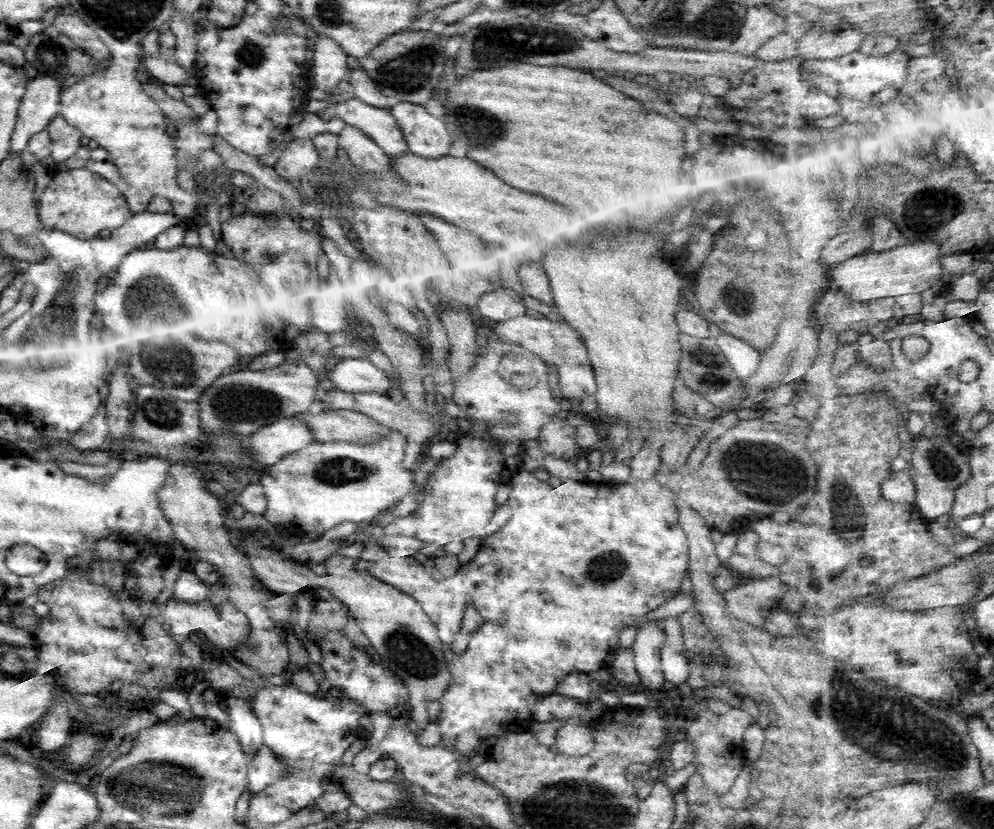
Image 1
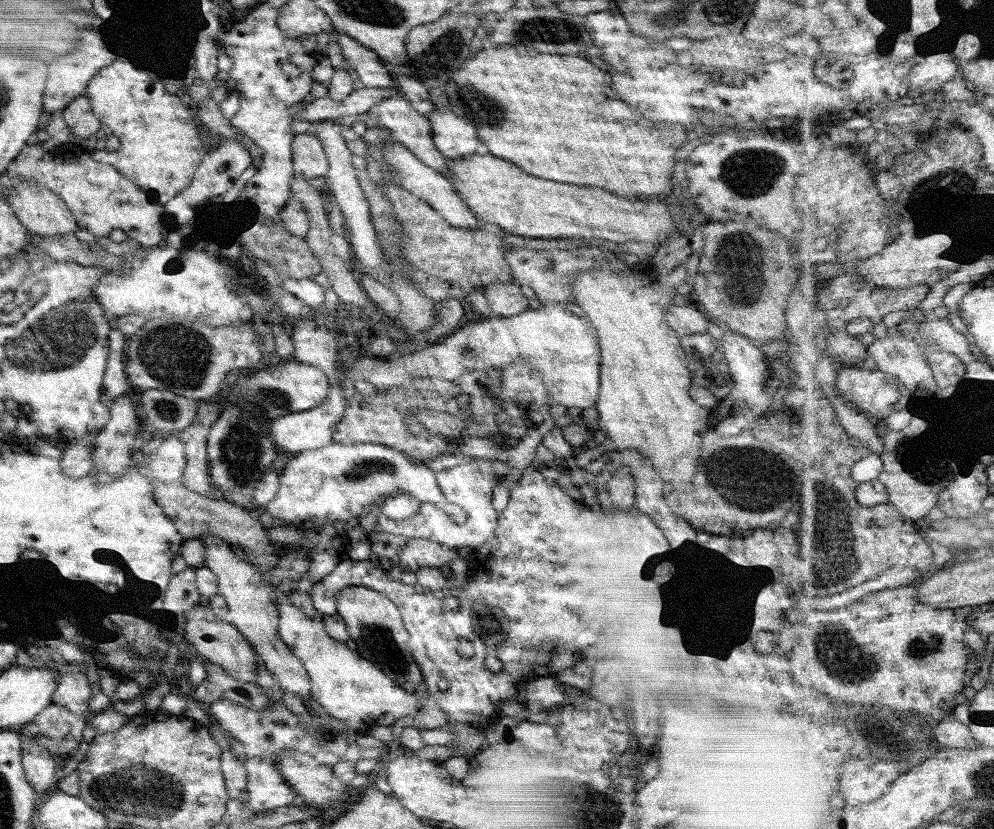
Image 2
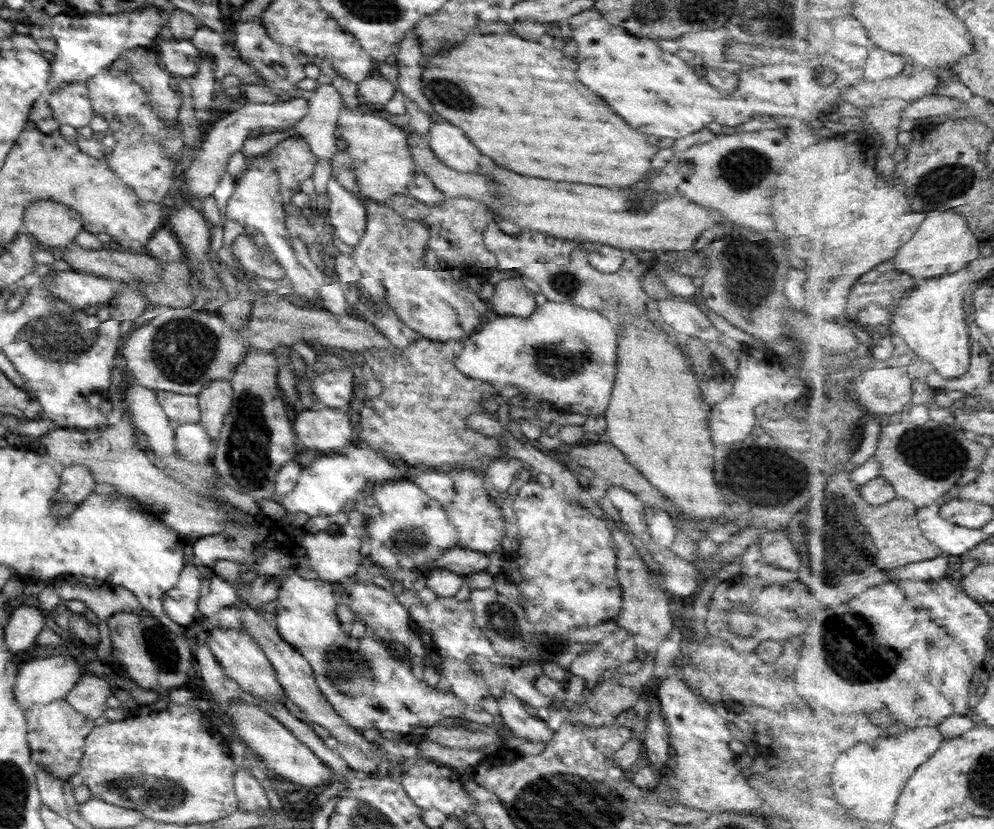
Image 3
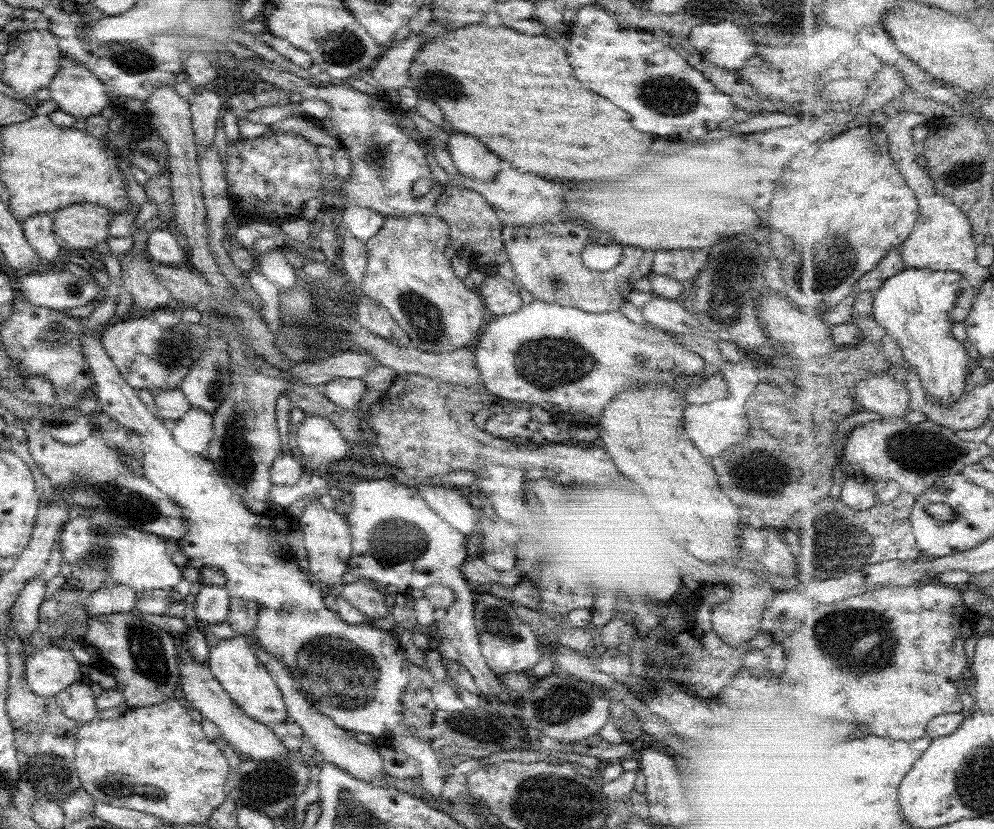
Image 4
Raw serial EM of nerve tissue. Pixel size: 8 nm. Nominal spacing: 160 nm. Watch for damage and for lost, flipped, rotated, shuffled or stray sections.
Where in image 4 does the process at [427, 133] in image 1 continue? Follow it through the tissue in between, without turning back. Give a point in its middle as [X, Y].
[471, 159]

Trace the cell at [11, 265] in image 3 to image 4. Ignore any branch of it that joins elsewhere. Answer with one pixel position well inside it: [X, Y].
[38, 229]

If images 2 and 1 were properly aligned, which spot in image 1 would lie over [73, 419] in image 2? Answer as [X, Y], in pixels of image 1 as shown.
[68, 422]

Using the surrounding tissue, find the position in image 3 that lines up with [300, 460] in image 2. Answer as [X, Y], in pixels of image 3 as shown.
[309, 459]

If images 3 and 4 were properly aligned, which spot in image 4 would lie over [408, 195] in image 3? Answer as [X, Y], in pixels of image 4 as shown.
[417, 194]

